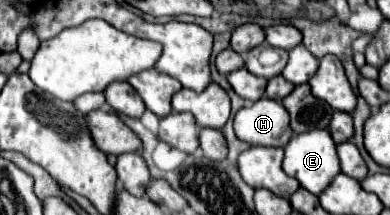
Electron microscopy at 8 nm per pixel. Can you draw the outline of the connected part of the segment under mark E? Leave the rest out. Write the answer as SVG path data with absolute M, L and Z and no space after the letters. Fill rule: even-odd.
M312 129L292 137L290 143L284 147L284 171L290 177L298 179L306 191L320 195L340 173L340 161L336 155L336 143L332 141L332 135L326 129Z

